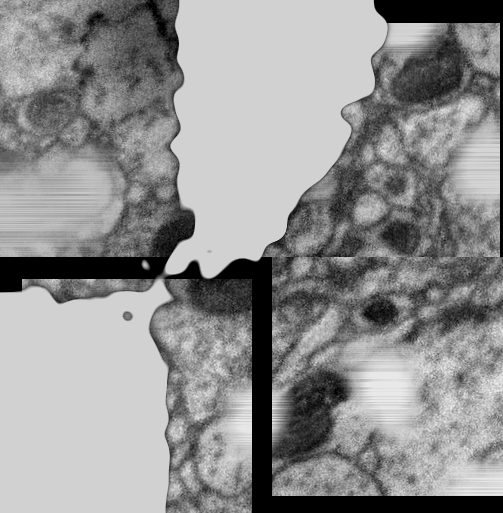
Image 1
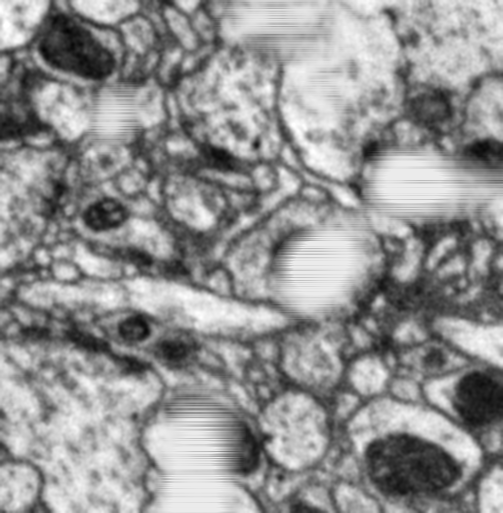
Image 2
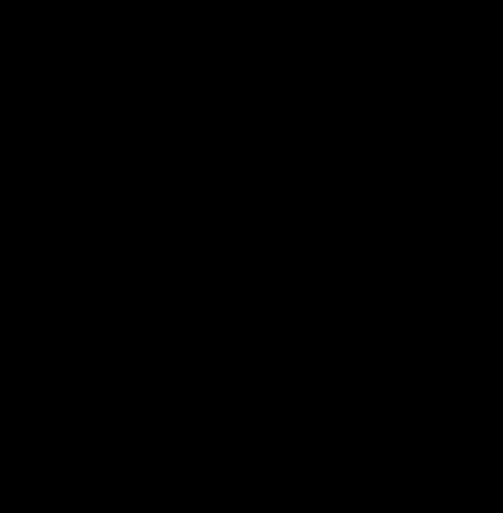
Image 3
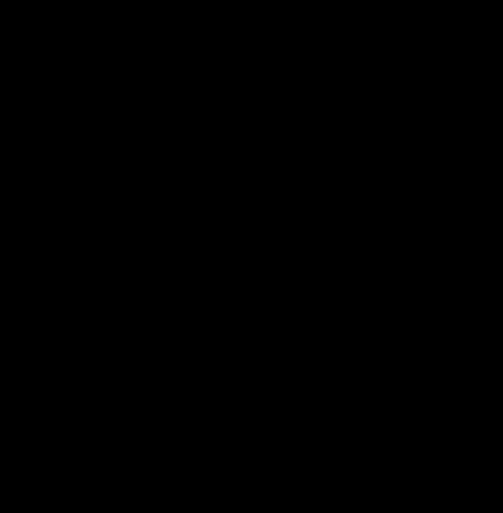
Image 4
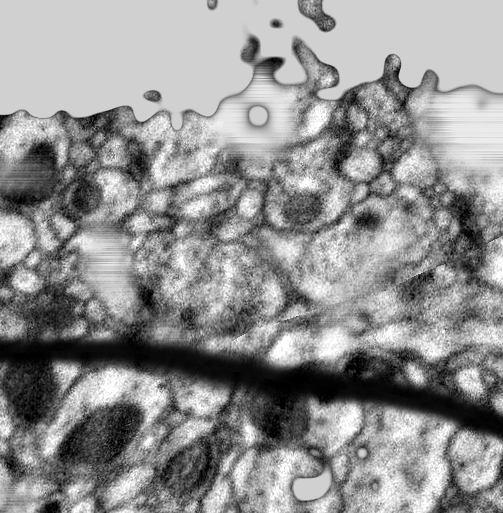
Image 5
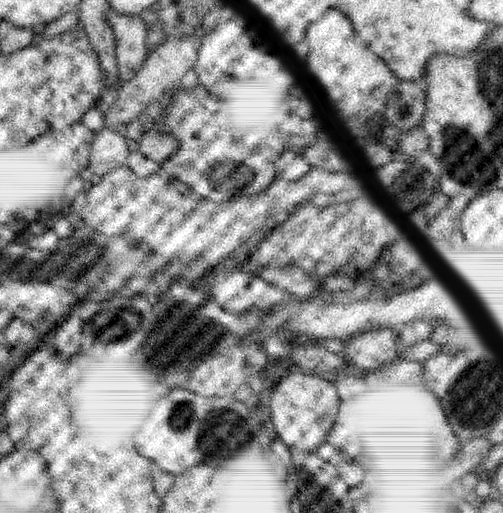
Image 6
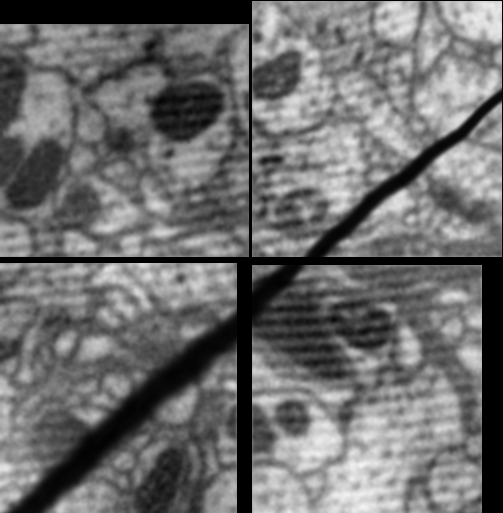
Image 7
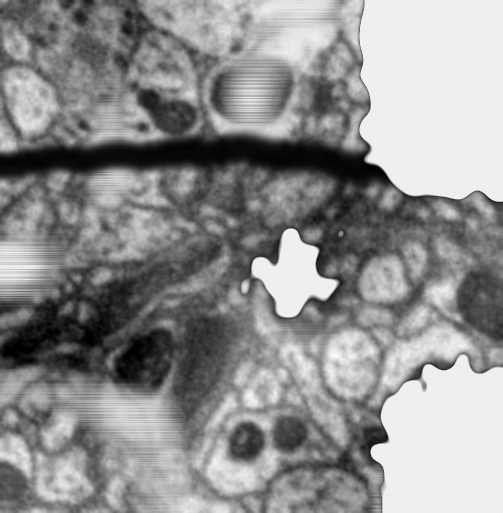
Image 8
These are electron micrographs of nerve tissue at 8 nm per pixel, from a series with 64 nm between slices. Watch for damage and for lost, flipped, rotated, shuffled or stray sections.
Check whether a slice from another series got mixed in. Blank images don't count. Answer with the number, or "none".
none

